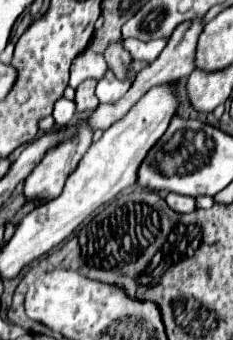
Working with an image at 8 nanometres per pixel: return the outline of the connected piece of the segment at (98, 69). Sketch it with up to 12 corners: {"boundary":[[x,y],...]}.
{"boundary":[[86,49],[74,59],[70,87],[108,71],[102,55]]}

